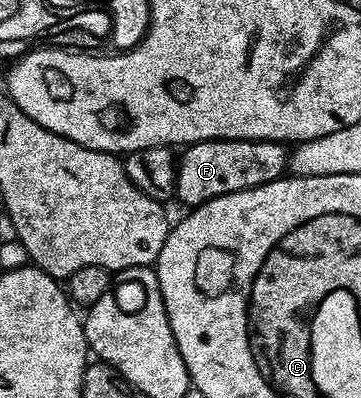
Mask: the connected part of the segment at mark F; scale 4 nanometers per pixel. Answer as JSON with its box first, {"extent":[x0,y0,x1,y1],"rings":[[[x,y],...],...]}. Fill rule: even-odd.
{"extent":[175,141,289,207],"rings":[[[196,141],[179,154],[175,200],[188,205],[184,207],[195,207],[218,195],[278,181],[288,169],[289,152],[289,146],[278,141]]]}

